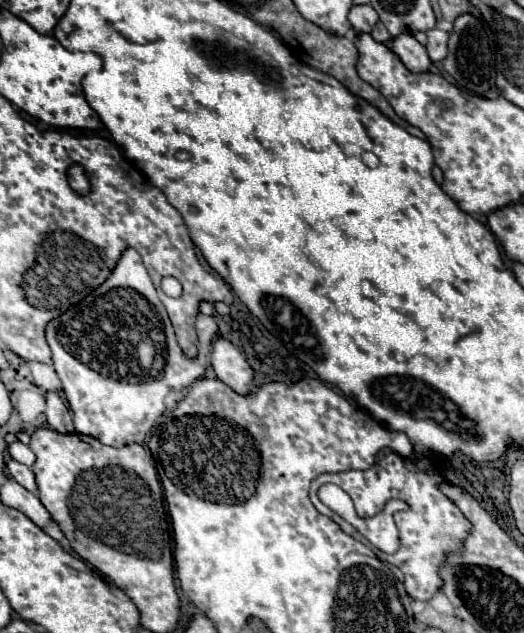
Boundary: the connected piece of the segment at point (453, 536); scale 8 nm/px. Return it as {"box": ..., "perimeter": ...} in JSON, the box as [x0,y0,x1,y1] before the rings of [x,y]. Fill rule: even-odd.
{"box":[311,453,471,601],"perimeter":[[[391,453],[387,457],[383,457],[381,461],[377,461],[371,469],[367,471],[345,471],[345,473],[323,473],[319,477],[315,477],[311,481],[311,503],[317,507],[317,511],[321,515],[327,515],[329,519],[333,519],[345,533],[349,533],[351,537],[355,537],[357,541],[361,541],[363,545],[367,545],[381,561],[391,563],[395,567],[399,567],[405,575],[405,589],[407,595],[411,599],[419,599],[419,601],[429,601],[437,589],[441,589],[443,581],[439,579],[439,563],[443,563],[443,555],[447,555],[447,551],[457,551],[463,545],[463,539],[467,537],[467,531],[471,529],[471,523],[467,523],[467,519],[463,517],[463,513],[459,511],[459,507],[455,507],[455,503],[451,503],[441,491],[439,491],[439,483],[443,483],[443,477],[433,469],[433,465],[421,457],[421,455],[411,455],[409,461],[415,461],[415,465],[421,469],[417,473],[407,471],[405,467],[405,459],[399,457],[397,453]],[[323,483],[335,483],[339,485],[355,503],[355,511],[359,517],[375,517],[389,499],[403,499],[407,501],[409,509],[407,511],[399,511],[395,513],[395,523],[399,529],[399,539],[401,539],[401,549],[395,555],[387,555],[383,551],[379,551],[377,547],[373,547],[353,525],[349,525],[347,521],[343,521],[341,517],[333,515],[333,511],[329,507],[325,507],[319,497],[317,497],[317,489]]]}

